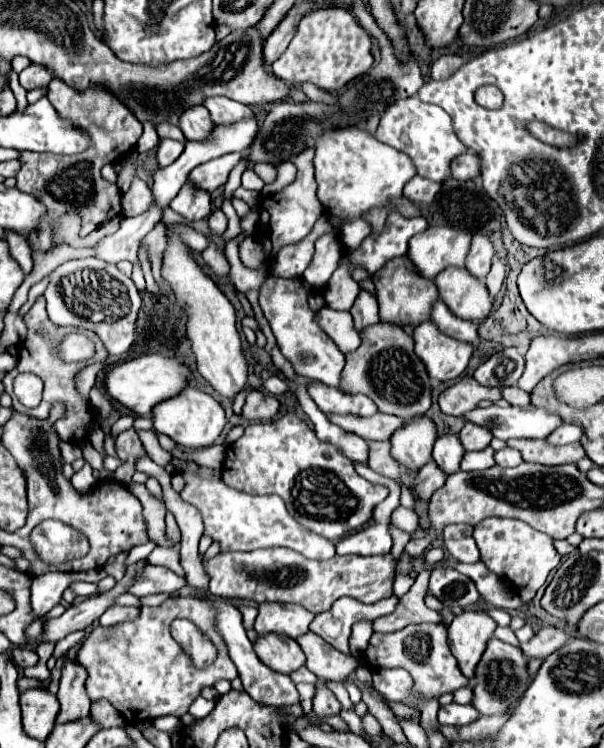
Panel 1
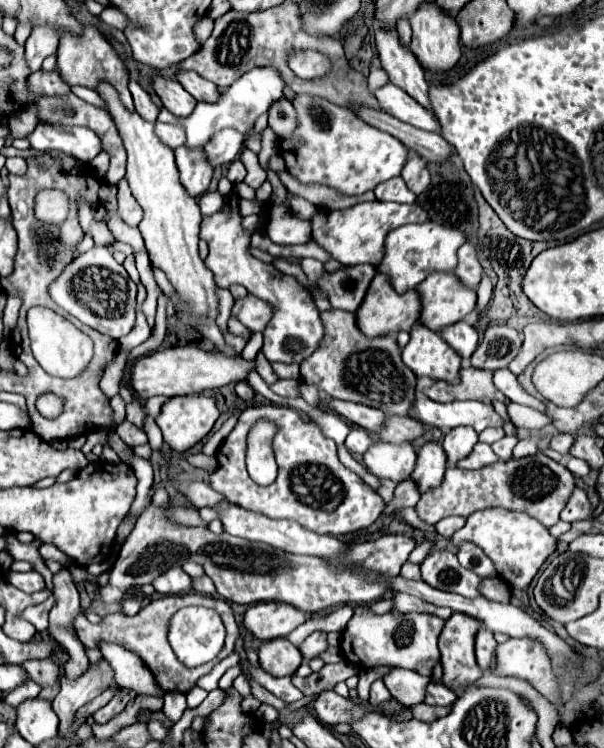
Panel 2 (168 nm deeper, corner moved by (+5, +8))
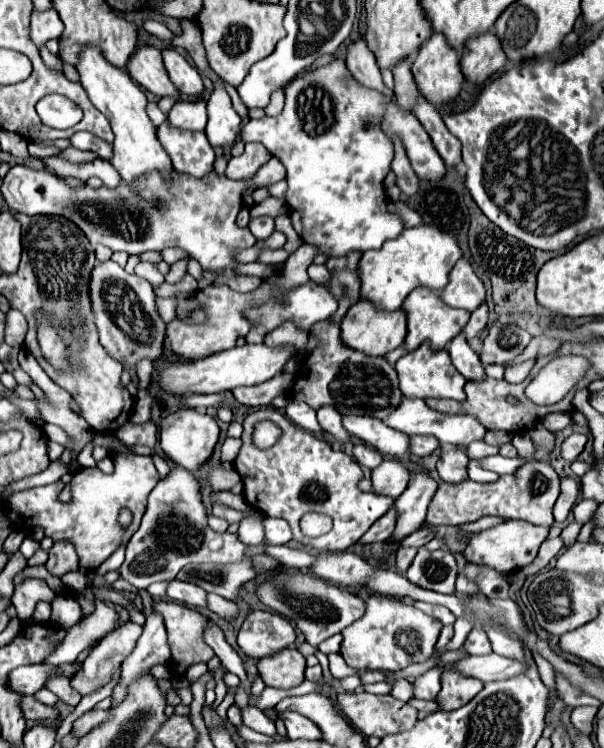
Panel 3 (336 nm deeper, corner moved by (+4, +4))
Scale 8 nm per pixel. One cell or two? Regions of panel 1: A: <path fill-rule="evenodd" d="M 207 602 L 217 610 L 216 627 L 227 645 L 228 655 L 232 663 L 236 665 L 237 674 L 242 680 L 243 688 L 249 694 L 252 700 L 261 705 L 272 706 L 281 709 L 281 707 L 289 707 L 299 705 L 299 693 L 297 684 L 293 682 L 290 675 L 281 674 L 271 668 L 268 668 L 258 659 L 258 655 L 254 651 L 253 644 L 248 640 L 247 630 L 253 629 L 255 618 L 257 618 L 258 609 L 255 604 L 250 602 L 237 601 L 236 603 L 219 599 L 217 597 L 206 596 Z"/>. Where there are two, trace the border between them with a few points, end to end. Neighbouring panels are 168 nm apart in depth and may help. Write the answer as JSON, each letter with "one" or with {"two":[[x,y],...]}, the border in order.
{"A":{"two":[[235,603],[241,613],[242,625],[246,630]]}}

